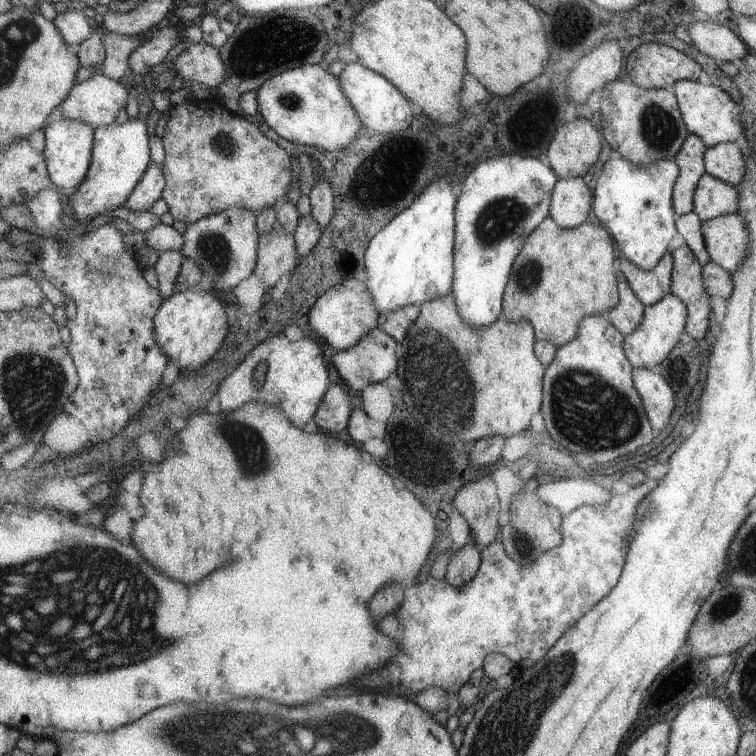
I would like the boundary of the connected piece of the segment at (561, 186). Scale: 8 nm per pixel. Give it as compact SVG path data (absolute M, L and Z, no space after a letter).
M581 177L558 179L550 194L549 214L562 229L578 227L589 212L589 190Z

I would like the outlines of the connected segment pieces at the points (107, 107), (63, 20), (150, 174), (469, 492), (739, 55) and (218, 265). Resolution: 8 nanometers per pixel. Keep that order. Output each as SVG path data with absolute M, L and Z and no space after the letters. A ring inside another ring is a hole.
M93 73L88 79L71 87L69 94L55 108L55 118L83 121L91 128L109 125L123 106L127 90L108 76Z
M66 5L58 8L52 23L66 45L79 44L92 33L95 26L89 26L85 17L81 6Z
M150 163L134 190L130 192L124 208L135 213L149 211L162 198L165 184L166 179L160 166Z
M488 476L465 482L455 493L452 506L467 522L472 542L479 552L497 539L504 516L494 481Z
M685 19L685 26L687 23L687 32L692 44L699 52L710 56L717 64L722 62L732 62L732 60L741 60L749 50L745 49L743 41L731 29L721 25L719 22L706 22L694 20L690 22Z
M231 207L186 224L182 234L183 244L179 252L183 258L194 260L202 272L201 284L195 286L195 290L205 290L203 284L206 278L211 284L211 290L217 292L233 290L238 282L245 280L253 272L258 248L255 219L254 212Z

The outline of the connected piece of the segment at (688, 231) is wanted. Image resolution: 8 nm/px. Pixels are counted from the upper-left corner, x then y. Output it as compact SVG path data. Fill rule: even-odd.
M622 157L607 160L595 182L593 218L614 236L622 258L631 261L644 271L651 270L667 252L669 240L679 232L684 242L704 265L710 260L700 231L699 217L693 212L673 218L671 186L678 175L674 159L659 159L648 165L636 165ZM675 220L675 226L673 226Z

